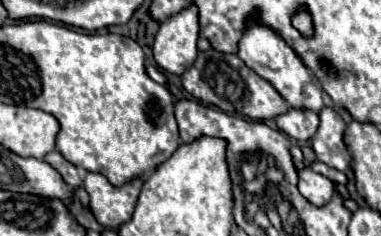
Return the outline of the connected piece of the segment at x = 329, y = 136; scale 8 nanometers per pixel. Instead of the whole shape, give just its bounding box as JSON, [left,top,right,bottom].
[311,107,351,171]

